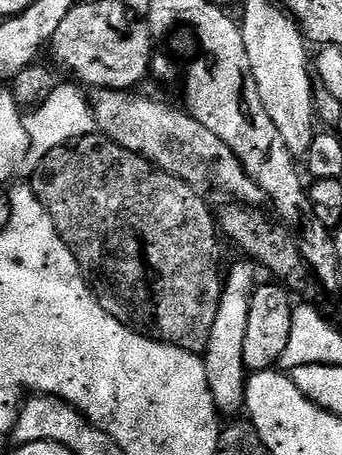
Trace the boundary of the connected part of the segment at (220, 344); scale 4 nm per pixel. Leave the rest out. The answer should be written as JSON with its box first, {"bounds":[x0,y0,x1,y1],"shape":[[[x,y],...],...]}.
{"bounds":[205,262,257,413],"shape":[[[250,262],[247,263],[237,264],[226,274],[217,321],[213,321],[213,333],[209,337],[209,345],[205,352],[207,380],[215,398],[215,406],[223,413],[226,411],[242,412],[245,407],[249,378],[249,370],[245,361],[245,335],[246,326],[249,325],[251,296],[257,287],[256,268]]]}

